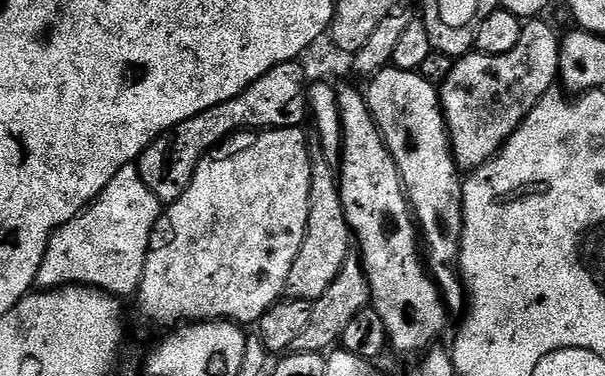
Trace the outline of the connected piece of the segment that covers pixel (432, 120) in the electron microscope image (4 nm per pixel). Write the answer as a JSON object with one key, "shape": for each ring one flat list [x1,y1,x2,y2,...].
{"shape":[[392,64,373,75,368,86,369,111,373,113,373,118,381,129,383,140,401,173,405,193,409,195,413,217,419,227,420,237,423,239,423,254,427,259,427,269,433,281,440,287,446,307,450,311,464,311,467,306,467,291,459,273,461,233,463,232,463,196,461,195,463,174,457,169,457,162,453,158,453,145,449,143,449,130,445,126,445,114,441,111,438,87,430,84,418,71,400,70]]}

